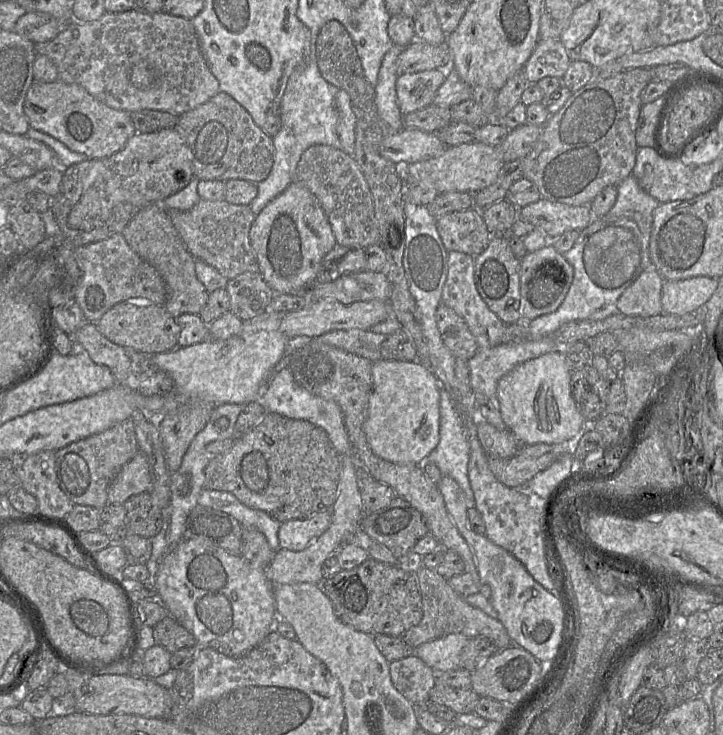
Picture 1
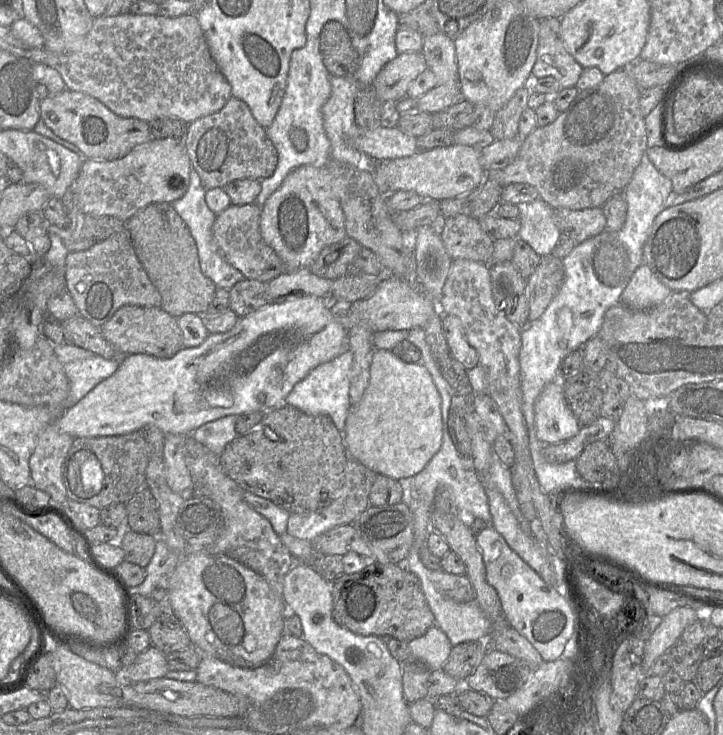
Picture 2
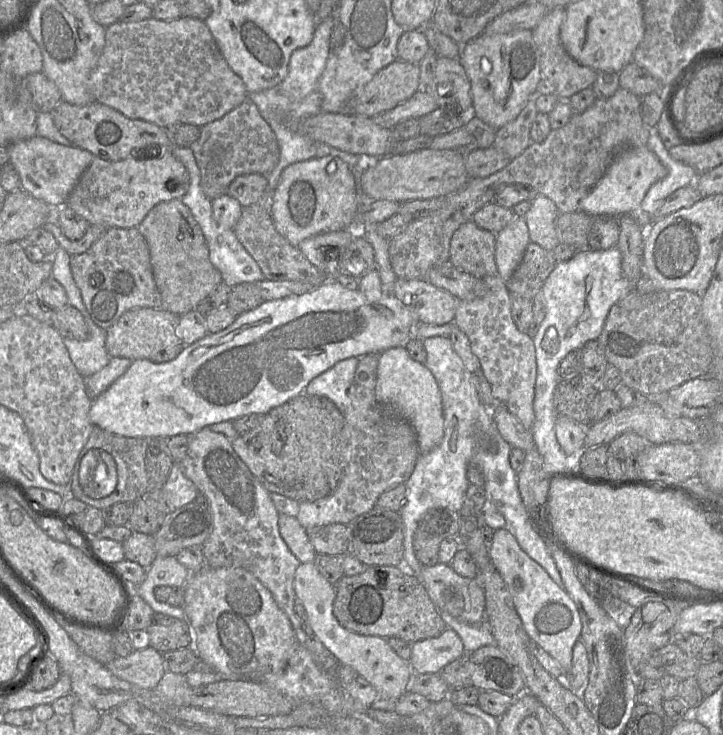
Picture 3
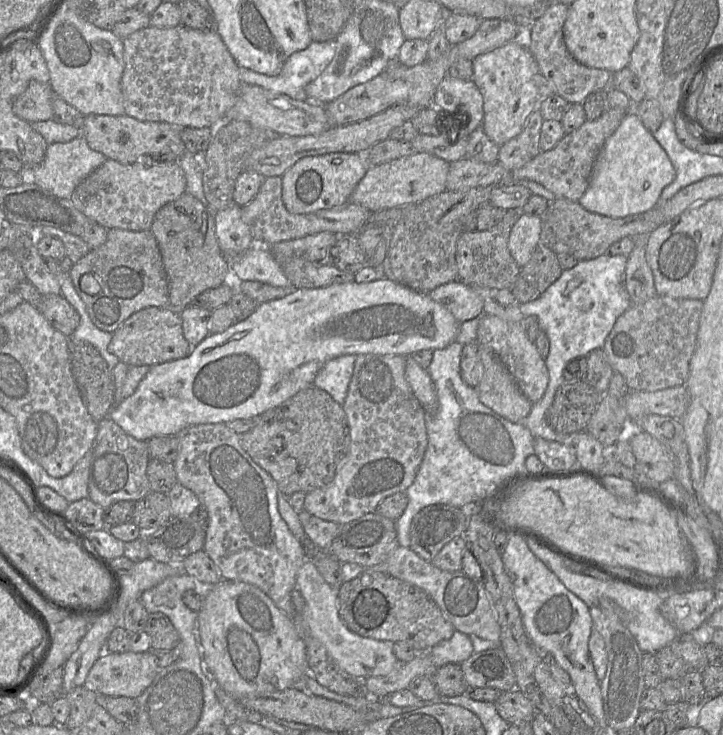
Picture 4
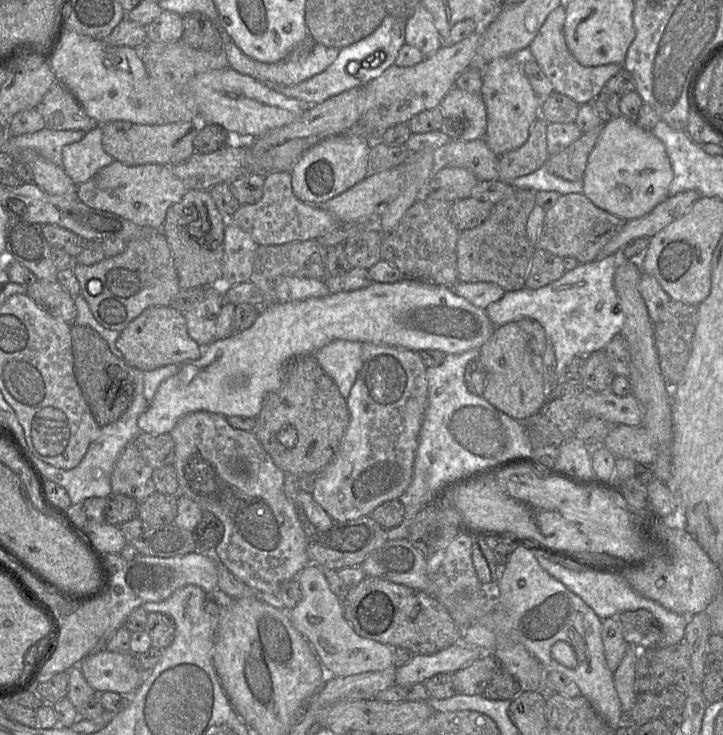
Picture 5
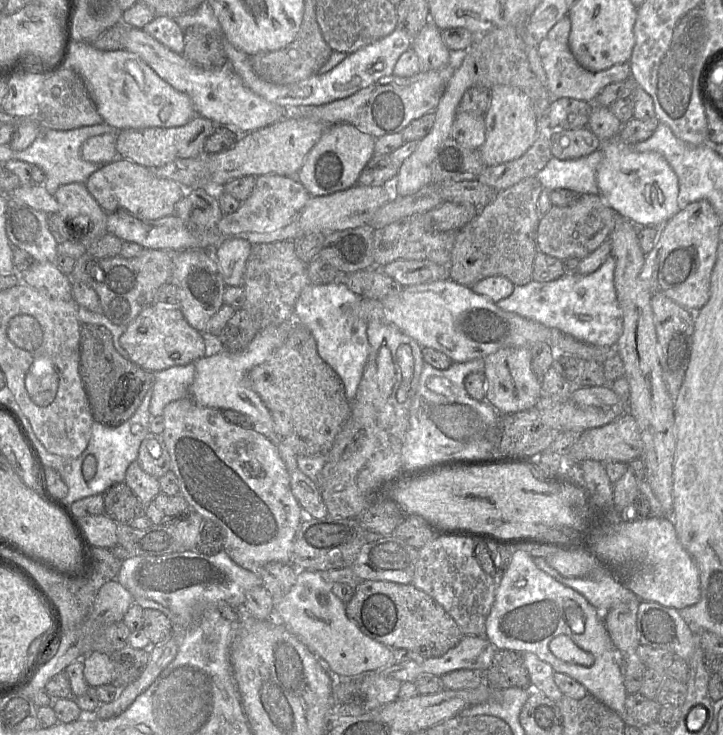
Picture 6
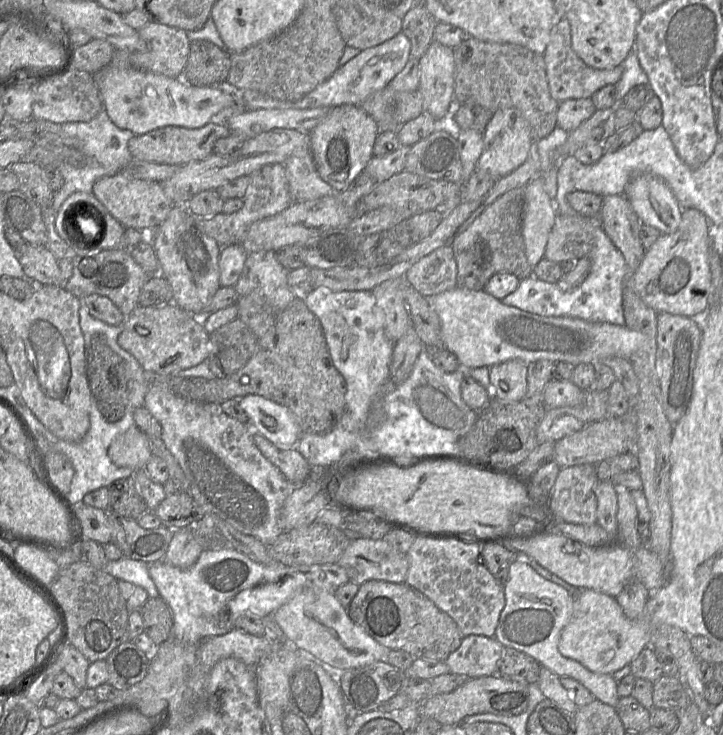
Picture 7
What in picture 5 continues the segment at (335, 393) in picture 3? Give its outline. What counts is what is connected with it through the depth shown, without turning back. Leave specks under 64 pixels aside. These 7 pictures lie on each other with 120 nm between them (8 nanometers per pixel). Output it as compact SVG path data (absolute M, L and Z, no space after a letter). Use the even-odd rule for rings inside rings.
M334 340L314 353L319 365L333 379L346 400L361 367L362 345L363 343L356 341Z

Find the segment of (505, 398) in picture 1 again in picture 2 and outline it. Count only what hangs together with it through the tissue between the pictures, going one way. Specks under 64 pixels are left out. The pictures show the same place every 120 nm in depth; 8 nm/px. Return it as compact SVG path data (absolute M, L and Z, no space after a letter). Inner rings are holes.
M560 379L545 386L534 403L536 437L545 444L563 442L575 436L581 425L568 408Z

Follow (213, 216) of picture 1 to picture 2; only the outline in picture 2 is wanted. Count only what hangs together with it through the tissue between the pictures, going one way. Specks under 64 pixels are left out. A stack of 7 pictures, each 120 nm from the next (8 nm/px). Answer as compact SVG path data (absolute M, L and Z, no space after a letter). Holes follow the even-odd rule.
M256 203L230 205L216 215L213 237L225 259L247 279L268 283L287 273L287 266L276 252L266 244L260 231L262 206Z

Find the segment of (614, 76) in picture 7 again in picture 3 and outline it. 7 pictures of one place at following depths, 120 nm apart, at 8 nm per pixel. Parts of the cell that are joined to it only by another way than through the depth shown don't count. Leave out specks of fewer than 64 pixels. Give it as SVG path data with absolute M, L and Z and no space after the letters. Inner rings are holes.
M554 8L540 20L532 36L535 42L540 72L542 78L547 78L555 86L555 95L559 100L567 101L576 92L591 87L596 79L597 72L589 67L580 65L565 51L560 41L560 27L565 19L565 8Z

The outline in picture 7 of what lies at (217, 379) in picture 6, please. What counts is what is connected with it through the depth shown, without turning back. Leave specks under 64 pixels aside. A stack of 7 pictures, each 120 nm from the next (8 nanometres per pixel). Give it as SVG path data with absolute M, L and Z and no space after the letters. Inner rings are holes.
M256 394L240 398L239 403L255 432L280 449L296 448L301 429L296 417L287 407Z

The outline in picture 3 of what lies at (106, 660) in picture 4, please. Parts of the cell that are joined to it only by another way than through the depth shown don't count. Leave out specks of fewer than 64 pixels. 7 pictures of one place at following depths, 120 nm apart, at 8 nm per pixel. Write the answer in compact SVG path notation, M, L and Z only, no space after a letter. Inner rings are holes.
M151 646L134 650L126 657L116 657L105 666L116 677L146 690L156 688L166 673L163 654Z

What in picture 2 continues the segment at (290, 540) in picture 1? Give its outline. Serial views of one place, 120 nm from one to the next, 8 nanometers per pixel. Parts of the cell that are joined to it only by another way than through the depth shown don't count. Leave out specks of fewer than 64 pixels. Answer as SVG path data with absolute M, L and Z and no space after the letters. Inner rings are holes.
M354 458L347 459L342 488L330 505L306 514L290 514L286 533L302 540L313 541L318 535L335 527L352 524L369 506L369 493L377 473L368 469Z

